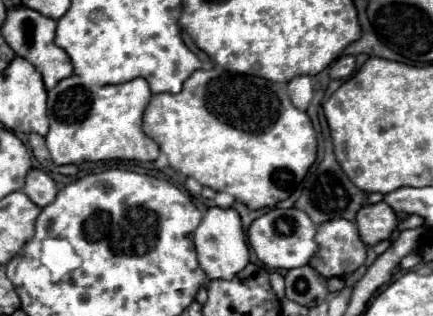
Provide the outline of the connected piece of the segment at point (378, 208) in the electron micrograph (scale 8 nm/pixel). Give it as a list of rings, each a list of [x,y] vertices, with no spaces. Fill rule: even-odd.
[[[367,204],[357,212],[359,236],[367,246],[375,246],[381,240],[387,240],[397,226],[395,212],[385,204]]]

